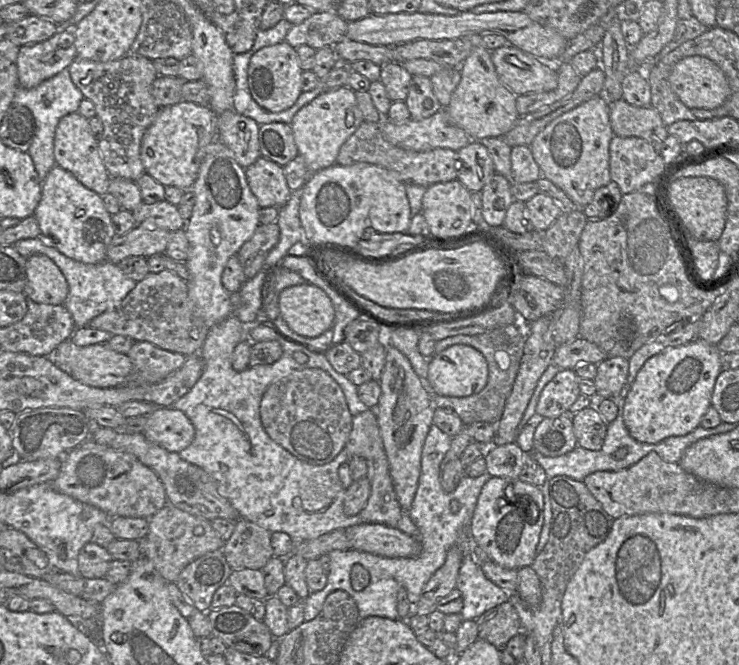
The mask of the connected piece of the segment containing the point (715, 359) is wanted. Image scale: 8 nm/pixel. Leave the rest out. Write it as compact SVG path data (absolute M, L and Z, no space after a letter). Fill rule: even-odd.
M700 339L667 348L649 358L621 397L622 415L631 437L640 443L657 444L668 437L683 436L692 432L699 426L711 406L714 384L722 370L721 352L717 345L708 344Z

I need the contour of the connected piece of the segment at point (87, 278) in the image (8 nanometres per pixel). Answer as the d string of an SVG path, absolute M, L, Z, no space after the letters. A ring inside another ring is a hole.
M42 237L23 239L17 241L13 246L25 258L43 254L52 259L59 267L69 286L69 293L64 305L72 315L76 328L89 327L93 318L116 308L138 283L127 277L115 263L104 261L98 264L84 264L75 261L62 254Z

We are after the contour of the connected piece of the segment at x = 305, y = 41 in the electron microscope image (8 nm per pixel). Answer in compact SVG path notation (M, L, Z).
M335 11L315 12L300 24L293 25L285 41L294 48L308 45L316 50L333 47L346 39L348 21Z

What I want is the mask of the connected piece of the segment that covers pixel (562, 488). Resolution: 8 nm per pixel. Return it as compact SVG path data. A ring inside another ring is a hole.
M566 476L554 477L549 485L549 496L552 507L549 538L531 567L543 588L564 593L585 555L606 539L615 519L604 511L600 502L582 481Z

